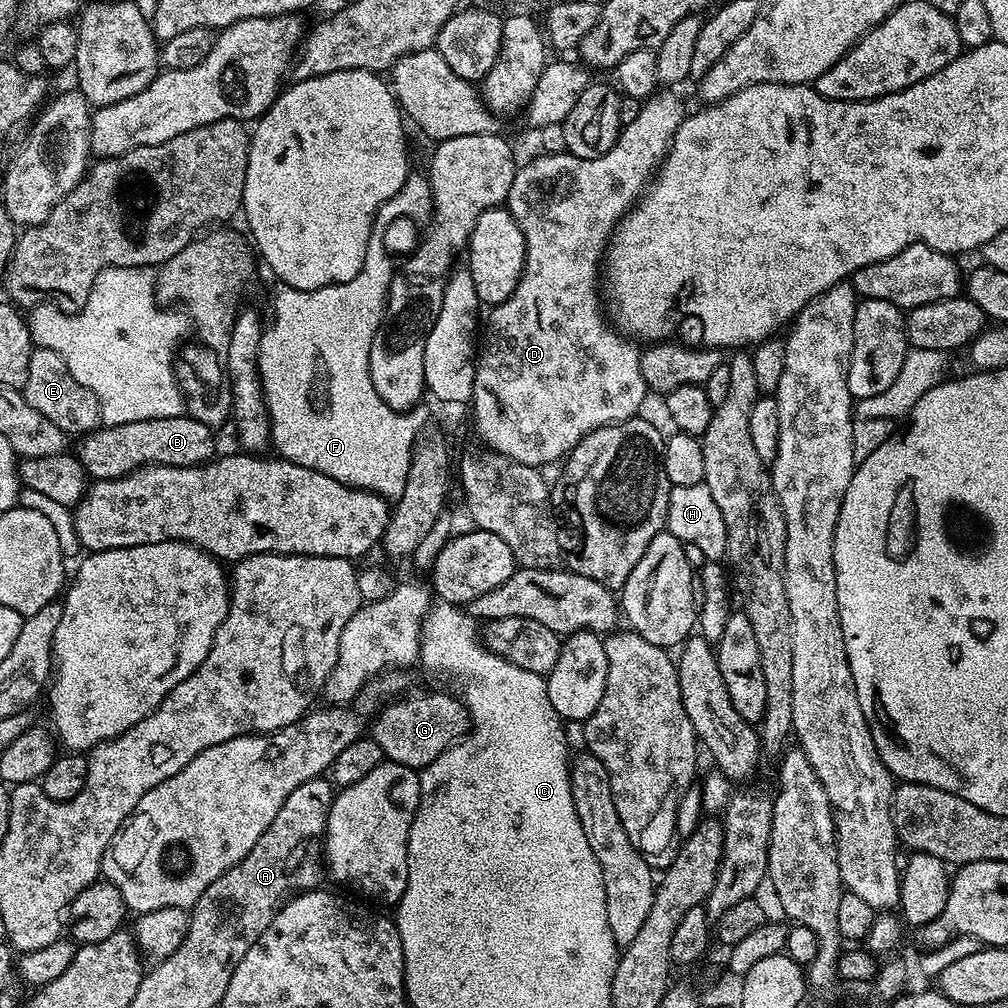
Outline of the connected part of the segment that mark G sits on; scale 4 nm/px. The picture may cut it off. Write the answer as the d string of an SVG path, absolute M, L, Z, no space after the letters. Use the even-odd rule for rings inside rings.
M409 691L387 703L373 719L371 737L382 747L385 759L417 770L434 762L471 731L471 713L466 704L442 692Z

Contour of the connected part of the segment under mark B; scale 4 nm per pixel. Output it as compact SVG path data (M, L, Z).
M181 414L170 418L154 418L142 422L104 424L87 433L78 449L82 466L93 481L113 480L128 476L149 464L194 468L207 464L217 455L214 430L209 424L198 422L192 416Z

